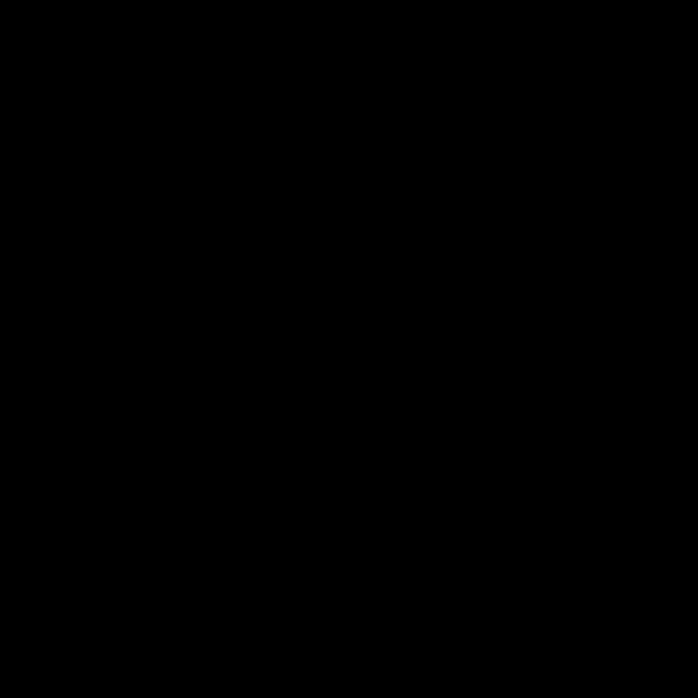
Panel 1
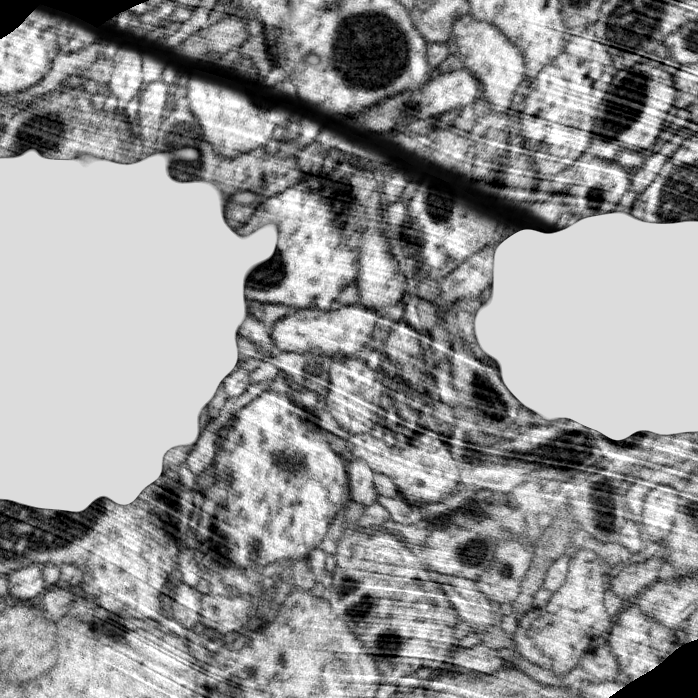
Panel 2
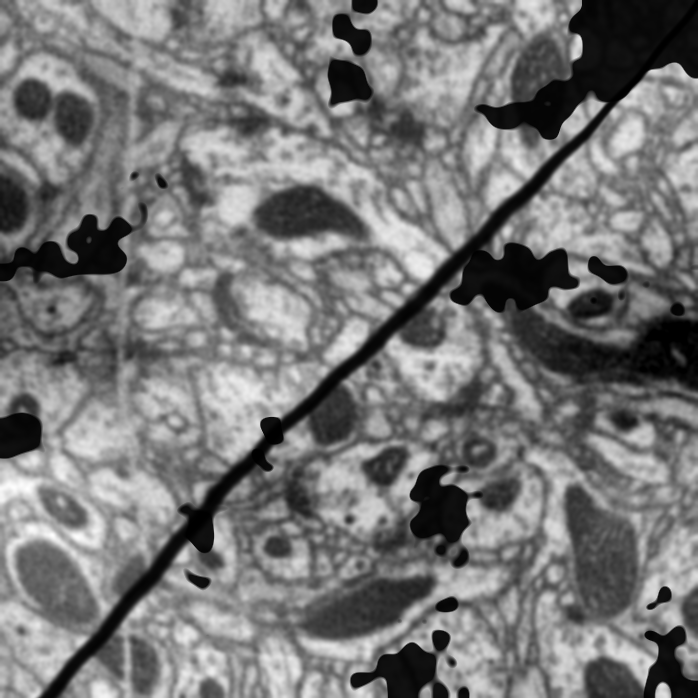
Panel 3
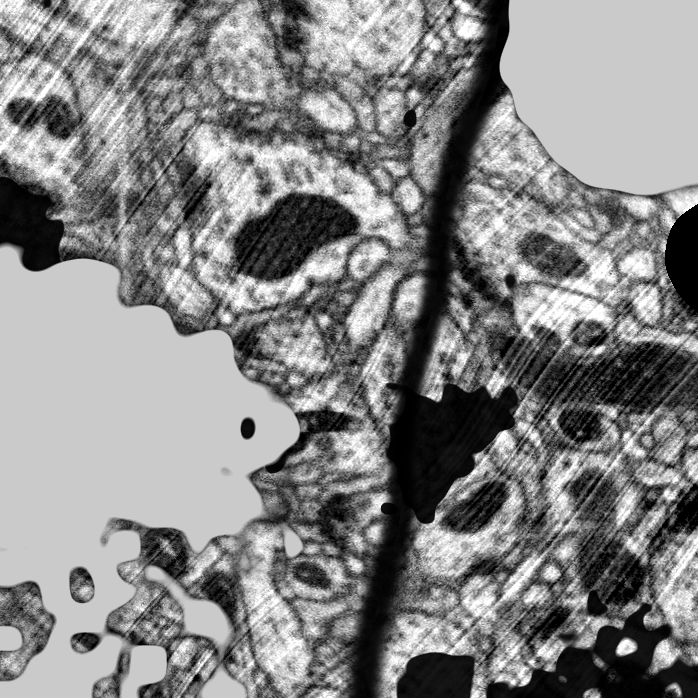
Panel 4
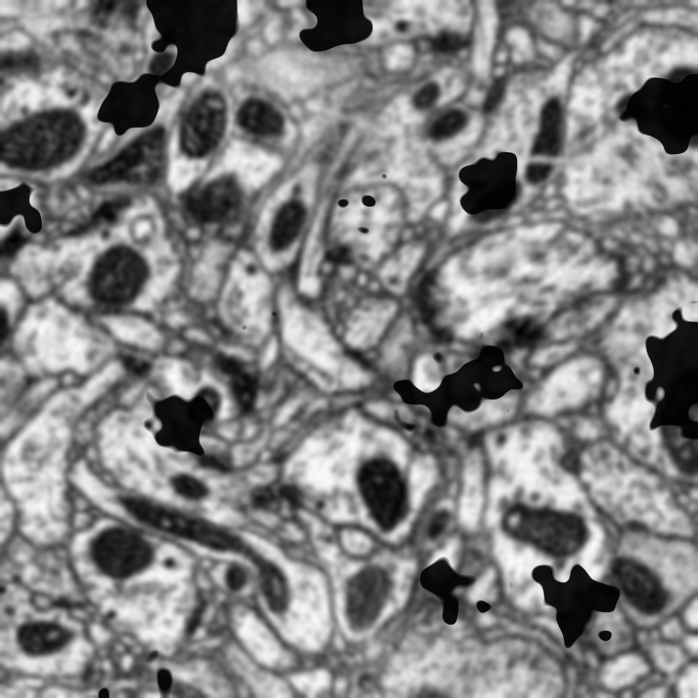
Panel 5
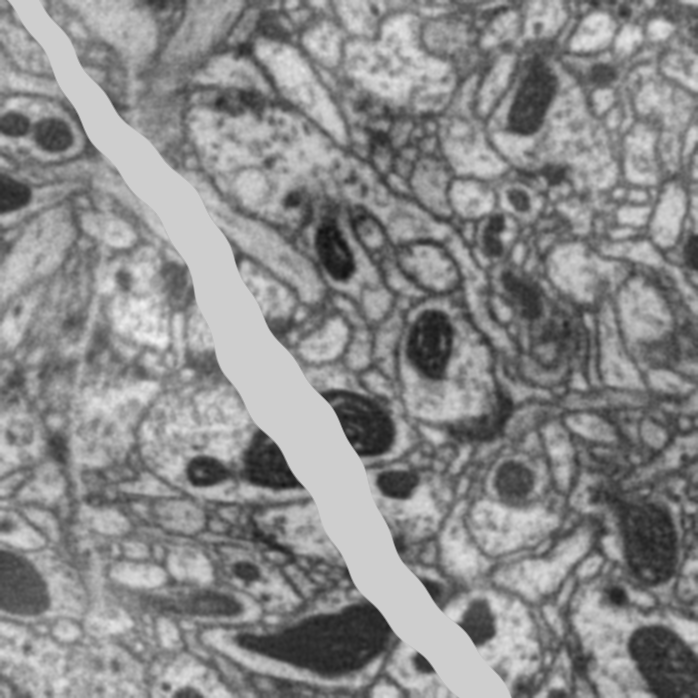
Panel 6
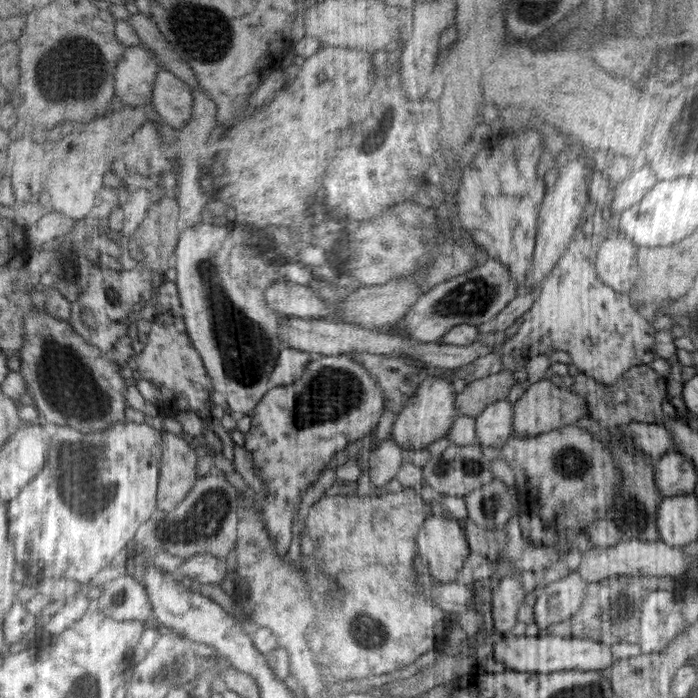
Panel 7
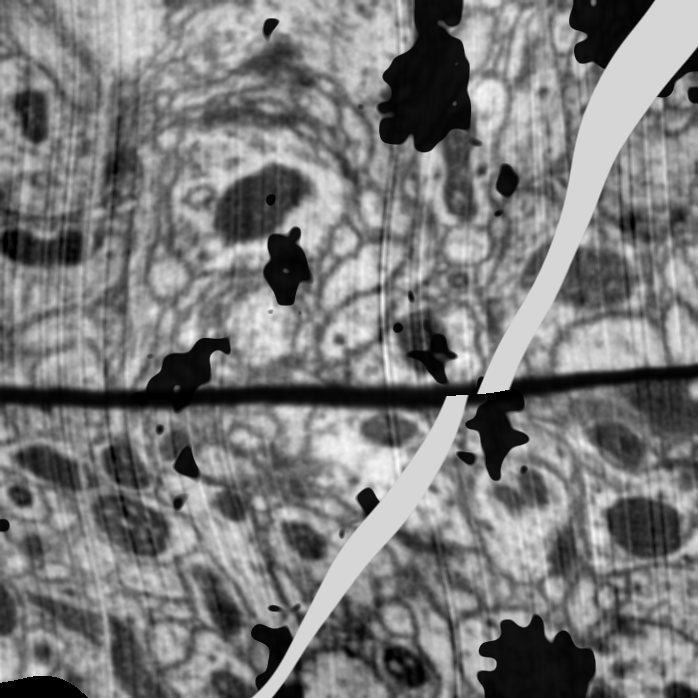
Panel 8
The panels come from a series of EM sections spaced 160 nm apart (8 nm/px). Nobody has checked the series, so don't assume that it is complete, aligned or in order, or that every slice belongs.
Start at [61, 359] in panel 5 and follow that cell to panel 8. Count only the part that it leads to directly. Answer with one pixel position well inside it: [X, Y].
[403, 664]

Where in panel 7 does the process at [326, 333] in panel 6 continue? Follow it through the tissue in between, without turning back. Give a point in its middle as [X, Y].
[291, 302]

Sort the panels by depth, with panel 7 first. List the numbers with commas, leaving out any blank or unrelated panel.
7, 6, 3, 4, 8, 2, 5

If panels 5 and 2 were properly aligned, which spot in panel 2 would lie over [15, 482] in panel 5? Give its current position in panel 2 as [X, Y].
[501, 38]

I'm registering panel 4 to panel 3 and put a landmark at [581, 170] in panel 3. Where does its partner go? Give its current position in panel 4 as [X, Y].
[562, 188]

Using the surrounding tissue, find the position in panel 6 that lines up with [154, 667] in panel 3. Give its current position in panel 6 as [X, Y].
[136, 679]

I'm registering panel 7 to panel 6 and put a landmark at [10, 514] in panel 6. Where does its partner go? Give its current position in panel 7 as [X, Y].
[156, 76]

